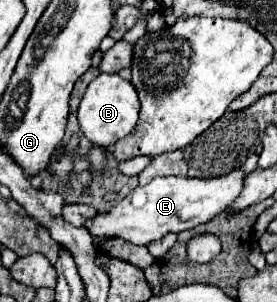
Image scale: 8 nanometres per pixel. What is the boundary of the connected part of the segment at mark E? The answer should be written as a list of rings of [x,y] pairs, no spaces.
[[[240,170],[230,172],[224,178],[178,178],[178,176],[158,176],[146,186],[136,186],[124,200],[108,210],[90,218],[84,228],[96,238],[122,238],[136,246],[148,246],[154,240],[164,238],[174,232],[180,234],[184,230],[192,230],[198,224],[210,222],[220,214],[242,190],[246,174]]]

